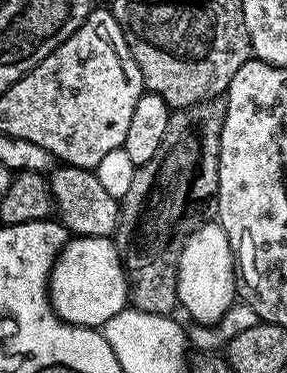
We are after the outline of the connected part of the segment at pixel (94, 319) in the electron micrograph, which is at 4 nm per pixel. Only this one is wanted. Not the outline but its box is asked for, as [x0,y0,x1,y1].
[47,236,129,329]

